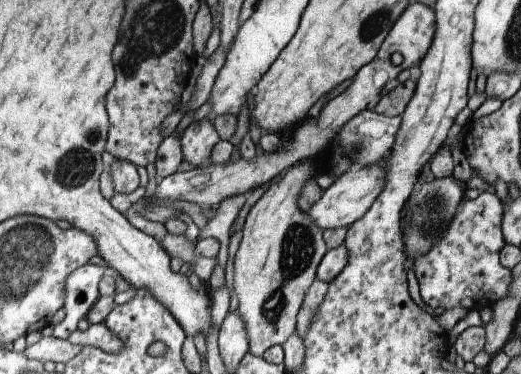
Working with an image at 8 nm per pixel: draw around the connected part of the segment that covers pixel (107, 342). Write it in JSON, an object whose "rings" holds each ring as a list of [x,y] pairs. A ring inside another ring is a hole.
{"rings":[[[104,323],[90,324],[86,331],[76,328],[67,339],[75,346],[92,346],[106,353],[117,354],[122,349],[122,340],[113,334]]]}

